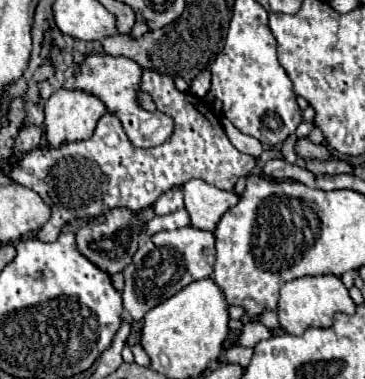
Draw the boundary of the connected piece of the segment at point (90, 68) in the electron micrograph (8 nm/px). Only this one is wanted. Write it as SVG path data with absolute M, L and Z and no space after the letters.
M89 54L89 56L85 56L85 60L81 64L81 74L77 76L75 88L91 92L97 98L101 98L107 106L107 112L115 114L123 122L123 128L125 128L133 146L153 148L153 146L167 142L167 138L171 138L175 122L171 116L163 114L163 112L157 112L157 110L147 112L147 110L137 106L135 98L139 94L141 74L143 74L143 68L129 58L123 58L123 56L115 58L109 54Z

